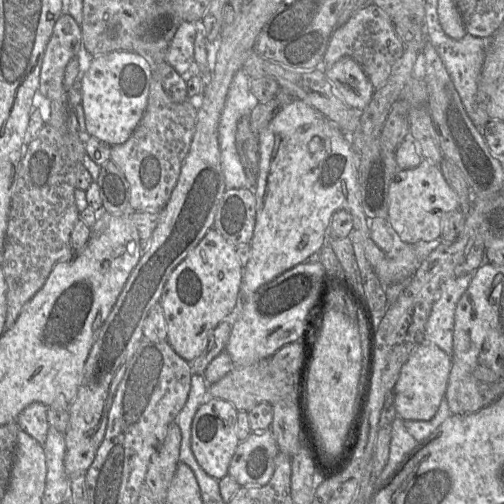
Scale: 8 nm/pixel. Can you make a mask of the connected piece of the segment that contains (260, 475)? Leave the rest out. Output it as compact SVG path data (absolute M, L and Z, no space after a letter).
M270 429L251 432L238 444L228 474L240 486L263 486L273 475L278 452L277 442Z

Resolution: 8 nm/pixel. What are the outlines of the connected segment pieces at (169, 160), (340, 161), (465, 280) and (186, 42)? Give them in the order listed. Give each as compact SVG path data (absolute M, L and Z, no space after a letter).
M153 72L148 103L142 119L126 142L111 146L110 149L110 159L123 172L129 184L130 211L161 211L167 204L177 184L183 160L189 151L195 133L197 112L198 103L193 99L188 99L182 103L172 101L163 89L159 74Z
M292 98L259 133L258 144L258 176L253 187L256 222L239 300L248 298L283 272L316 257L327 243L332 215L340 209L351 214L353 228L362 234L366 258L375 270L385 253L370 237L369 220L359 200L358 153L349 137L319 111Z
M472 274L444 282L434 302L424 330L424 340L437 345L446 354L453 354L454 314L457 302L467 289Z
M182 21L165 54L165 61L180 75L190 69L194 60L194 40L200 22Z

